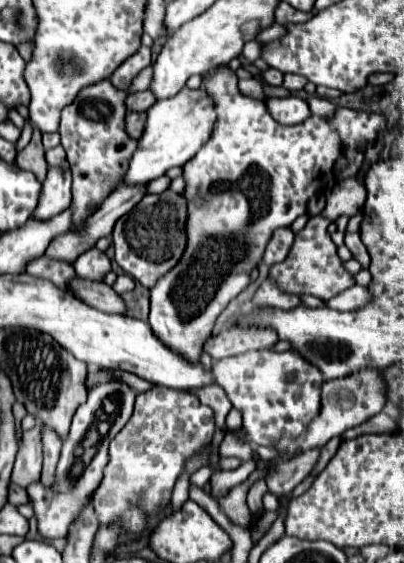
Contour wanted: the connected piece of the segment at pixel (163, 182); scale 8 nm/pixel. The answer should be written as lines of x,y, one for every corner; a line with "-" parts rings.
163,175
153,181
147,186
147,195
149,194
161,194
167,190
170,186
171,179
167,175

